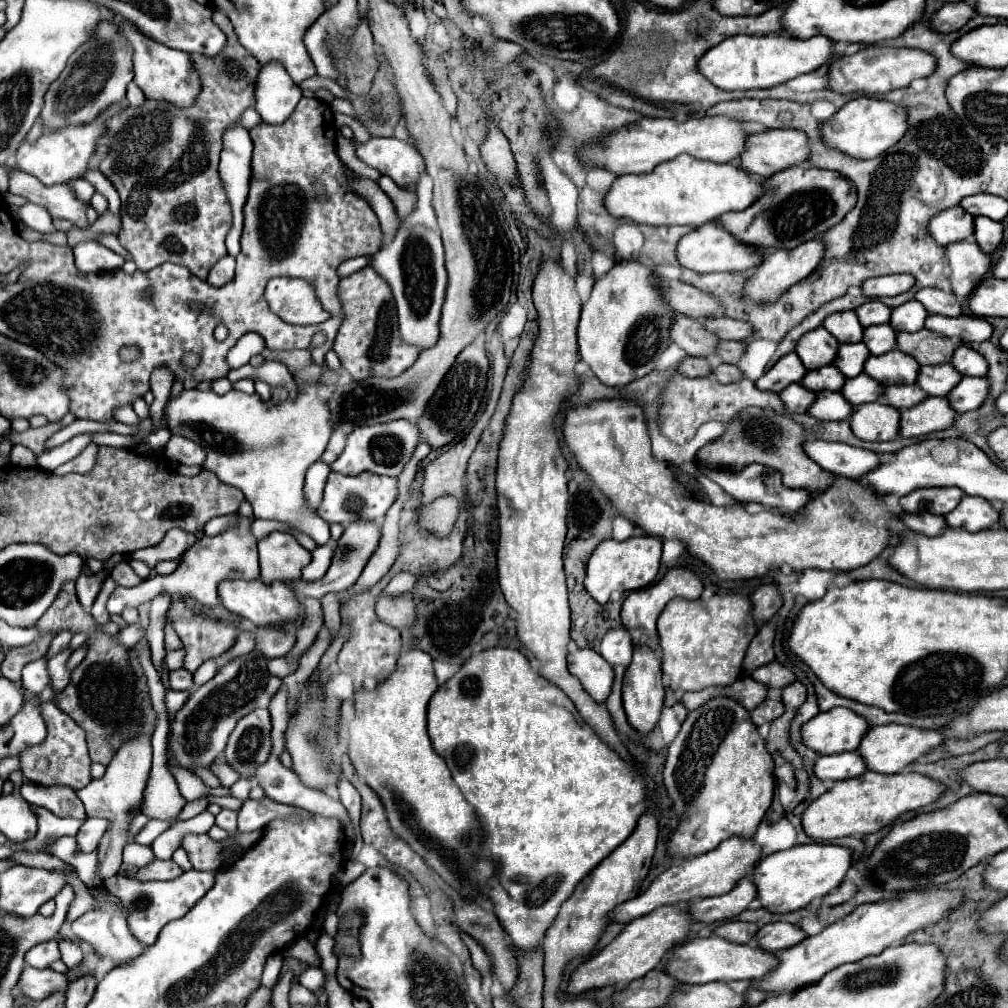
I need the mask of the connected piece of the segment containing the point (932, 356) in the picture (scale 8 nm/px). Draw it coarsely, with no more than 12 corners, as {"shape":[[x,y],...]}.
{"shape":[[928,329],[898,333],[920,365],[950,363],[956,341]]}

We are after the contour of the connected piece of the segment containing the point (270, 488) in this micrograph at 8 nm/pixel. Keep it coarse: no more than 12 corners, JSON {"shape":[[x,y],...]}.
{"shape":[[318,383],[294,401],[182,389],[172,433],[208,453],[256,519],[318,545],[306,469],[332,435]]}

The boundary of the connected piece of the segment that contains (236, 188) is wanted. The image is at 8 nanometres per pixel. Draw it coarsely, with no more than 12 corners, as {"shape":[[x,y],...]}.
{"shape":[[242,125],[226,131],[218,173],[232,205],[227,253],[240,253],[250,185],[252,139]]}

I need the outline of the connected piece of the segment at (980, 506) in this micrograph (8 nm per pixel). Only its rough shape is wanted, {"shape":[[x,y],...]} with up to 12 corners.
{"shape":[[964,495],[946,525],[982,531],[1000,513],[982,497]]}

